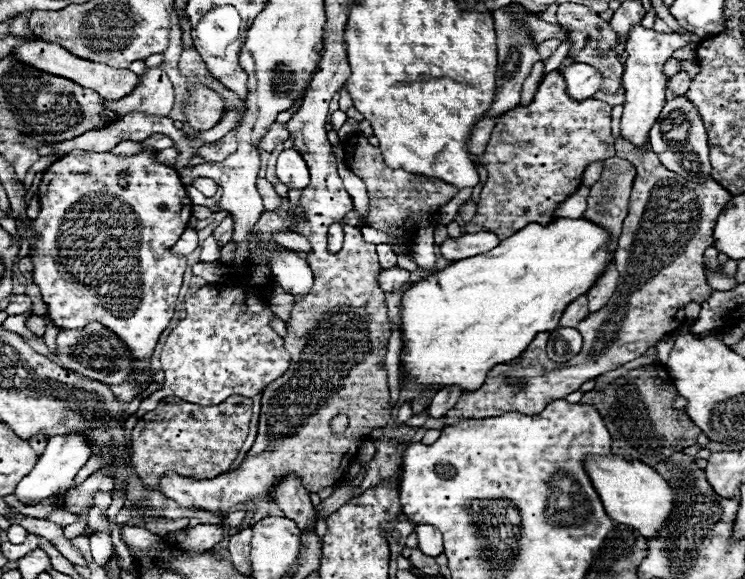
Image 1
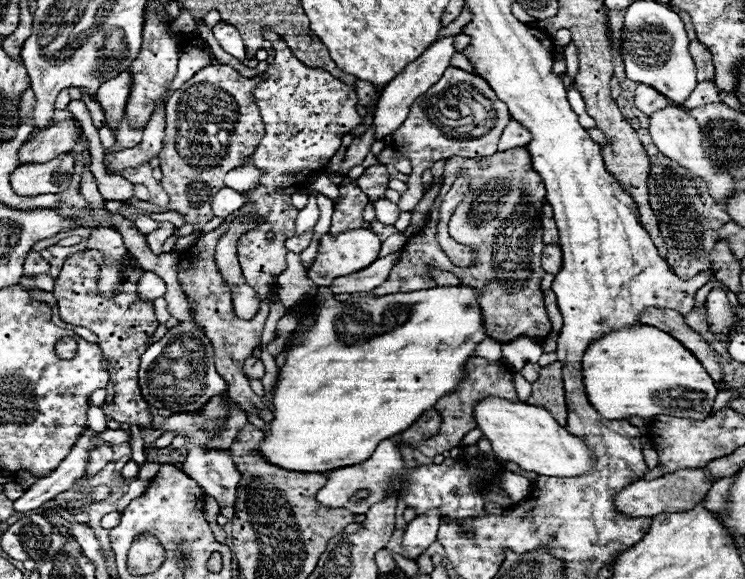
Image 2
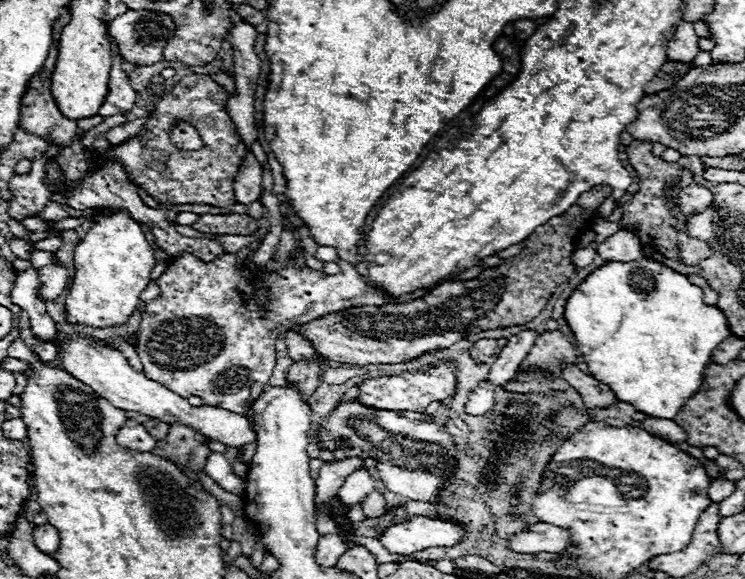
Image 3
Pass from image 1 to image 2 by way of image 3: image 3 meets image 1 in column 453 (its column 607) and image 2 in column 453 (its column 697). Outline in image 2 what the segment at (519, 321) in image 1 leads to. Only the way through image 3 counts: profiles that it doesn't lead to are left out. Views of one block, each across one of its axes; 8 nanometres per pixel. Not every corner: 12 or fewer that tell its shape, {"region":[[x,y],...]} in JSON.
{"region":[[470,286],[318,287],[260,452],[364,462],[466,378]]}

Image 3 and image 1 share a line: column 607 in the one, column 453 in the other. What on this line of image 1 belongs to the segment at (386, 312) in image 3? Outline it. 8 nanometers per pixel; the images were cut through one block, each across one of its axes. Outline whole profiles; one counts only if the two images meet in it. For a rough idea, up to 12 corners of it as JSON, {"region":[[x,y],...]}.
{"region":[[366,136],[344,142],[348,168],[366,182],[370,226],[412,258],[412,236],[458,188],[384,166]]}

